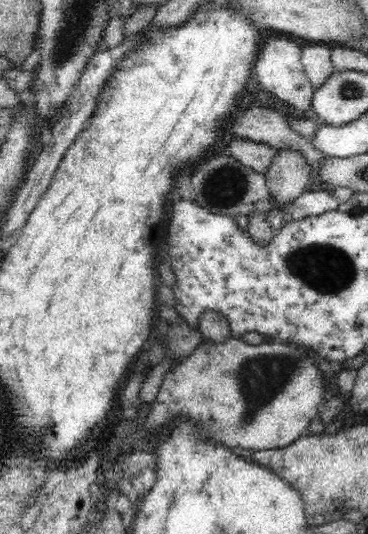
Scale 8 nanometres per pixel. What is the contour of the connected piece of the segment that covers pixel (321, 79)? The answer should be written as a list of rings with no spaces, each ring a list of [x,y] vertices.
[[[324,45],[301,48],[300,61],[314,90],[317,90],[333,73],[330,49]]]

